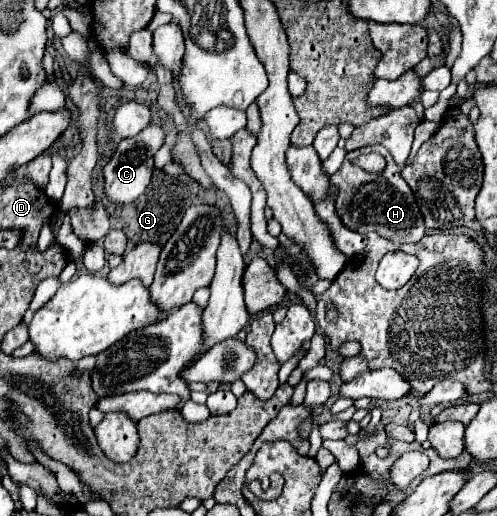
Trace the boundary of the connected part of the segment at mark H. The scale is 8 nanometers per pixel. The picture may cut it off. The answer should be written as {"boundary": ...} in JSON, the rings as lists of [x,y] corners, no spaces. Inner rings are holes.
{"boundary":[[[365,146],[361,150],[349,152],[345,156],[341,168],[331,176],[331,180],[339,188],[335,210],[337,210],[343,226],[347,226],[349,230],[355,230],[359,234],[379,232],[379,236],[383,236],[391,242],[399,242],[399,244],[417,242],[425,236],[423,216],[415,204],[415,196],[413,196],[411,188],[401,178],[401,164],[395,164],[395,160],[389,156],[389,152],[385,148]],[[369,152],[377,152],[387,160],[387,166],[381,174],[369,174],[351,164],[353,158],[357,158],[359,154],[369,154]]]}

